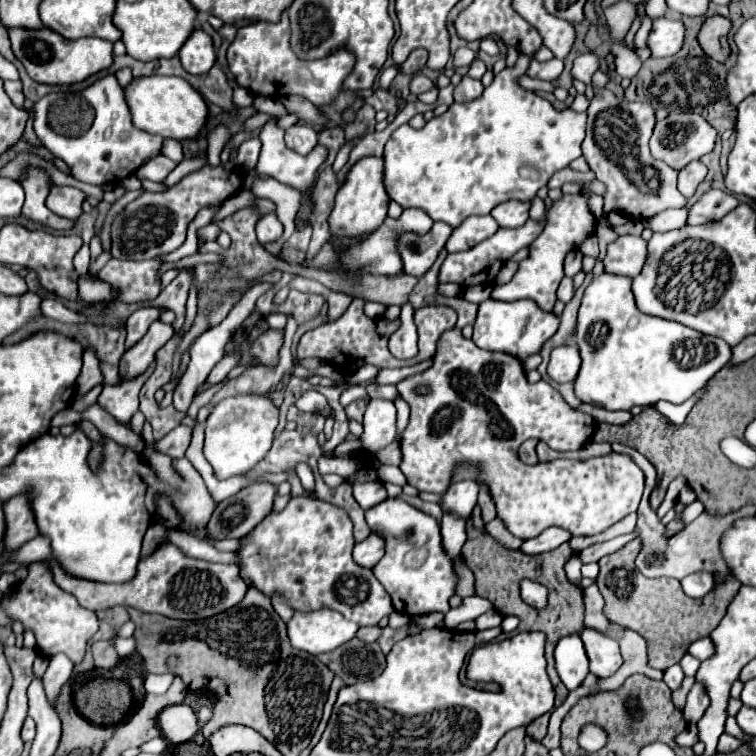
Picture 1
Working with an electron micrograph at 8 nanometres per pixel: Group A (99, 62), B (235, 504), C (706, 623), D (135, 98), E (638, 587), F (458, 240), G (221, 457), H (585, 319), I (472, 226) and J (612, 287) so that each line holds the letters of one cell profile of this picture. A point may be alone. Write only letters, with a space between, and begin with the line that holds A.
A
B
C E
D
F I
G
H J

